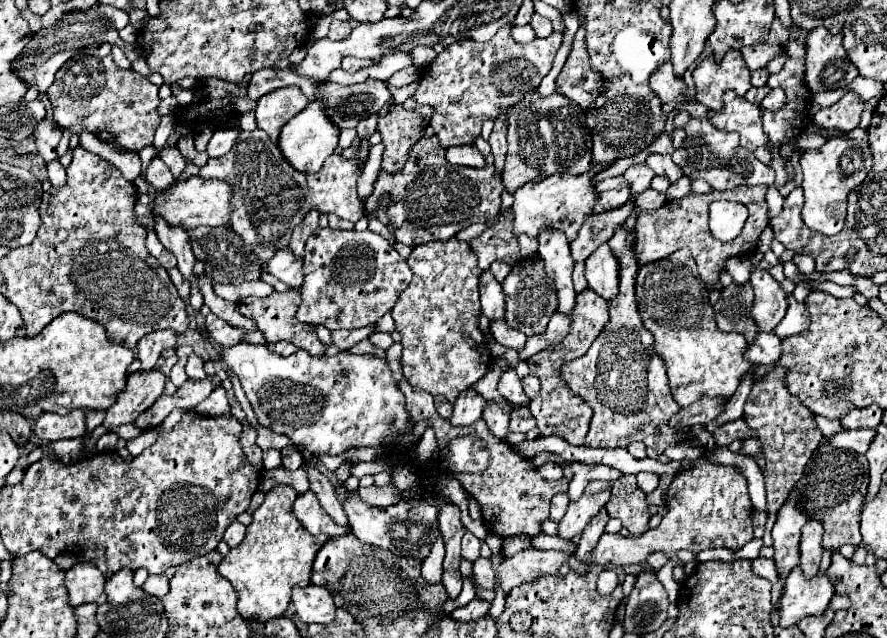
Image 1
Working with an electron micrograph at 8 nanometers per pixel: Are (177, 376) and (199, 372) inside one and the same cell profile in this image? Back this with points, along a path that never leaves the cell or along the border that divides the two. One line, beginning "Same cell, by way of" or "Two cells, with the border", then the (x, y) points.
Two cells, with the border (189, 357), (189, 361), (186, 365), (186, 371), (187, 375), (189, 376), (189, 379)

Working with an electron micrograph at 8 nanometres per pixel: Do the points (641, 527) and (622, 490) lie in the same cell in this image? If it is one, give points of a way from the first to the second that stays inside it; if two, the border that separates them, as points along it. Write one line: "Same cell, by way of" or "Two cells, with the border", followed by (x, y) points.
Same cell, by way of (638, 516)

